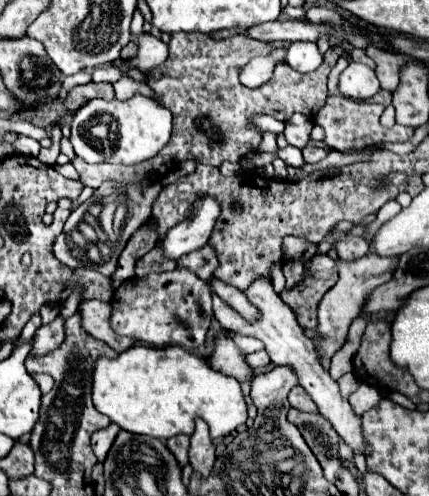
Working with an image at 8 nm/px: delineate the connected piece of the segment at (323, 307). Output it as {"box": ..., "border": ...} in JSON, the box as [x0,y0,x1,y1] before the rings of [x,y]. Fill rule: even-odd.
{"box":[312,254,398,358],"border":[[[366,254],[358,260],[346,262],[346,260],[336,260],[340,278],[338,282],[324,294],[324,298],[318,304],[318,326],[316,326],[316,338],[312,338],[316,346],[318,358],[332,358],[346,342],[346,332],[352,320],[360,314],[360,308],[364,304],[364,298],[374,290],[376,286],[388,282],[392,278],[392,272],[396,268],[398,258],[376,258],[376,254]]]}

